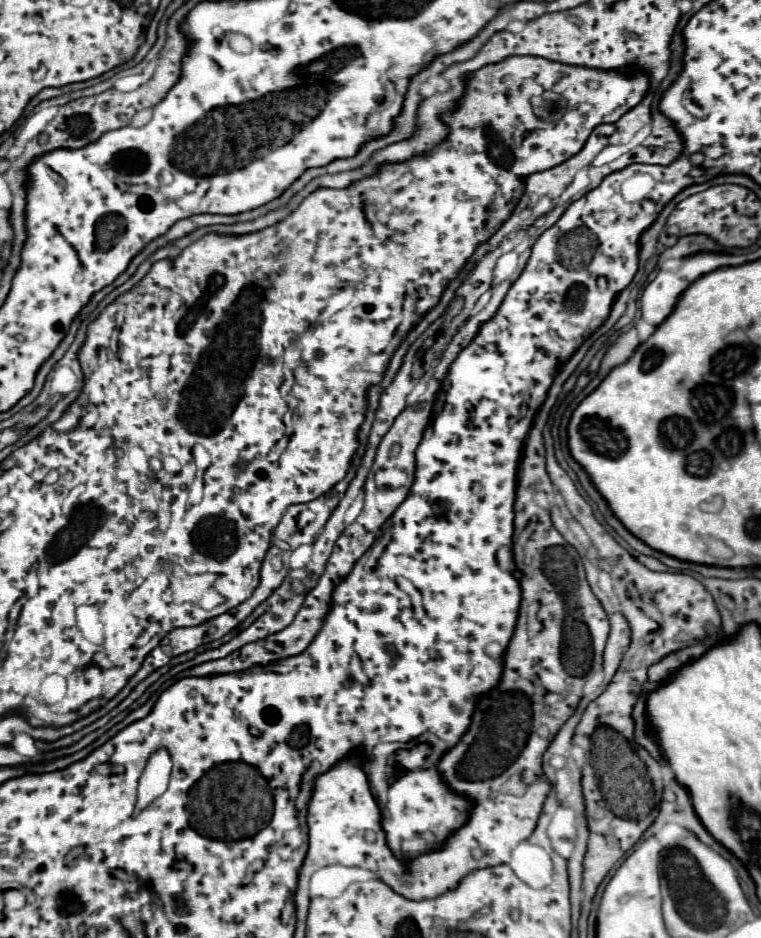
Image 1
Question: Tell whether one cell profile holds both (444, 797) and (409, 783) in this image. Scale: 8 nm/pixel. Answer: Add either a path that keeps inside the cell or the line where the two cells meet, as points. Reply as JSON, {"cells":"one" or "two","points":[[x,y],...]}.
{"cells":"one","points":[[417,775]]}

